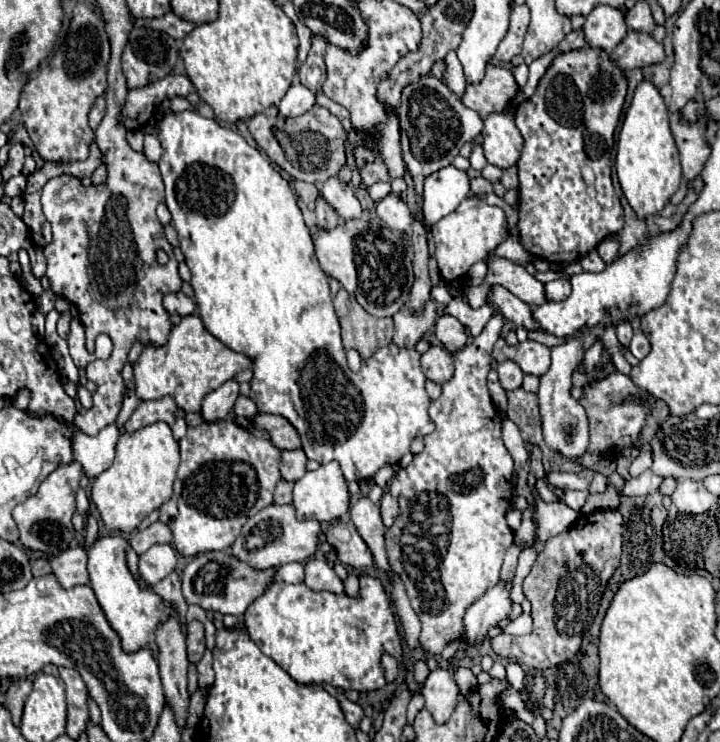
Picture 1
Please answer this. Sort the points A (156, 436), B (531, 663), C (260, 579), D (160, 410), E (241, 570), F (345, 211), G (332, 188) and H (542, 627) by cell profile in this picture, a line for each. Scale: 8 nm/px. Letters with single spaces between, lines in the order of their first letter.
A
B H
C E
D
F G

